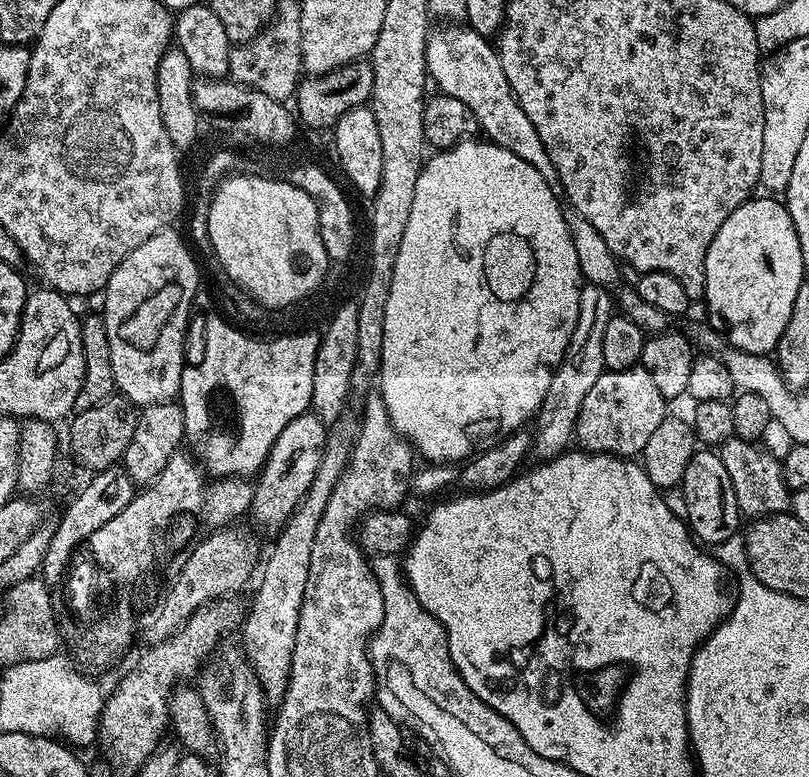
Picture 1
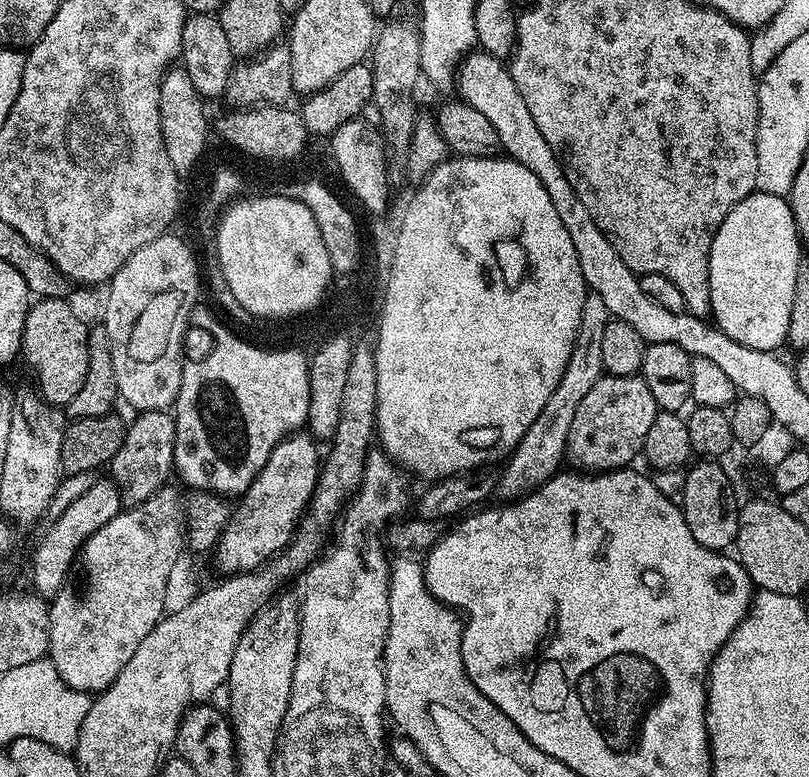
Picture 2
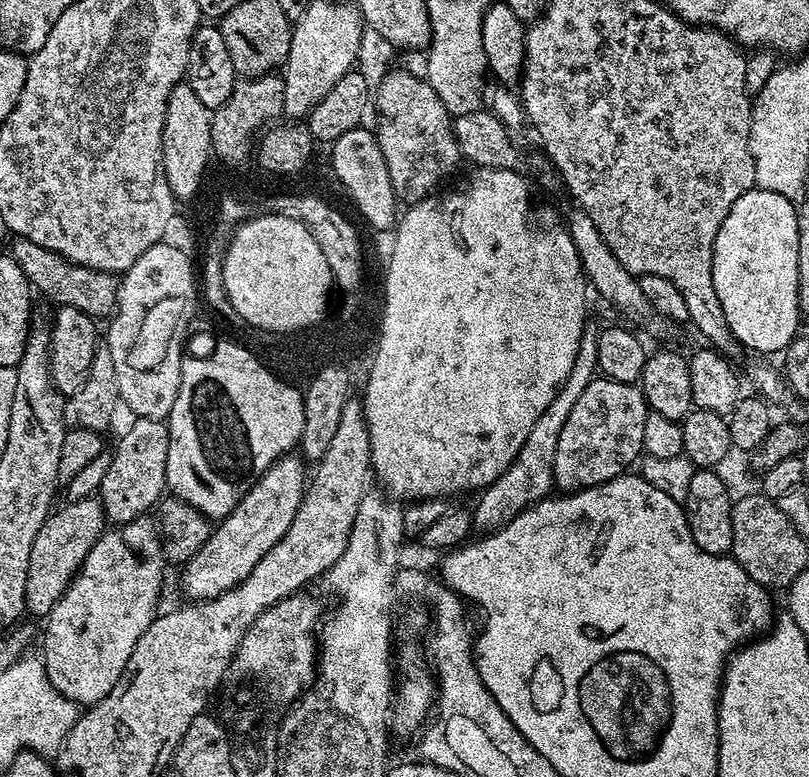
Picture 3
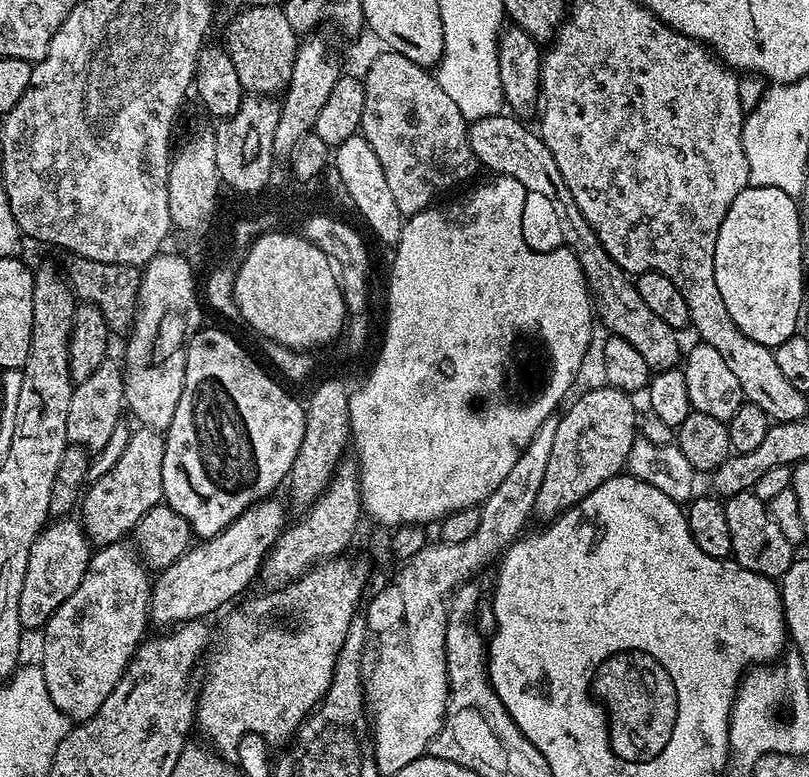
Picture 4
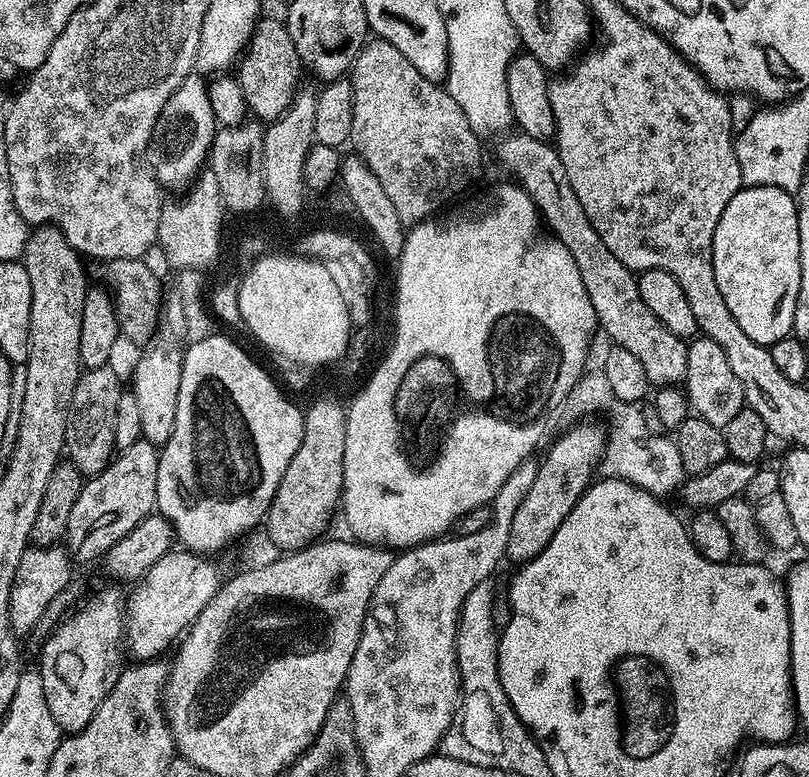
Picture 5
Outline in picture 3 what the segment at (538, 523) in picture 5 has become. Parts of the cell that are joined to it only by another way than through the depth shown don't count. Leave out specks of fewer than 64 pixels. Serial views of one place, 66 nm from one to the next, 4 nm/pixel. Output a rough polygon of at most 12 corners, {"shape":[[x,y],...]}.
{"shape":[[592,380],[554,450],[564,494],[625,475],[644,452],[639,383]]}

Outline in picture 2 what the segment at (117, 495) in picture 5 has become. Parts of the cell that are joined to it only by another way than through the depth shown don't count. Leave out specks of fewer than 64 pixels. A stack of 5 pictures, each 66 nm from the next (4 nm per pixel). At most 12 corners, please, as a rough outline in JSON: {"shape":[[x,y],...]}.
{"shape":[[142,412],[110,465],[125,505],[174,472],[176,418]]}

